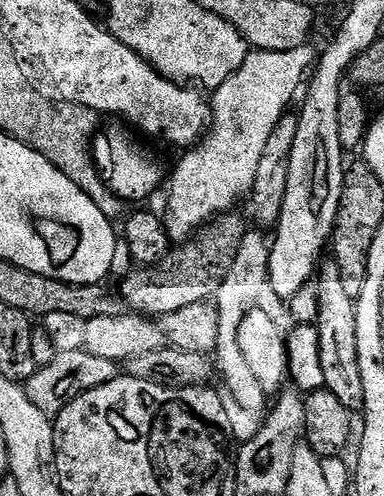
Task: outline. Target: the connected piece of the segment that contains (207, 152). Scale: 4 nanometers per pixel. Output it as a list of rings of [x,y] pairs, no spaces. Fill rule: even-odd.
[[[307,43],[288,51],[255,49],[247,52],[244,63],[240,63],[240,71],[228,75],[228,79],[224,79],[221,87],[213,90],[208,101],[210,124],[202,140],[179,156],[182,158],[179,159],[174,174],[171,177],[169,174],[168,177],[164,220],[171,242],[181,243],[191,240],[203,225],[209,225],[214,218],[231,212],[237,206],[234,204],[241,197],[243,200],[249,194],[252,183],[256,179],[256,170],[264,146],[268,144],[272,131],[276,131],[276,123],[280,123],[280,119],[291,108],[290,104],[293,103],[294,96],[297,93],[299,96],[308,74],[316,64],[316,49],[314,53],[312,46],[313,44]]]

